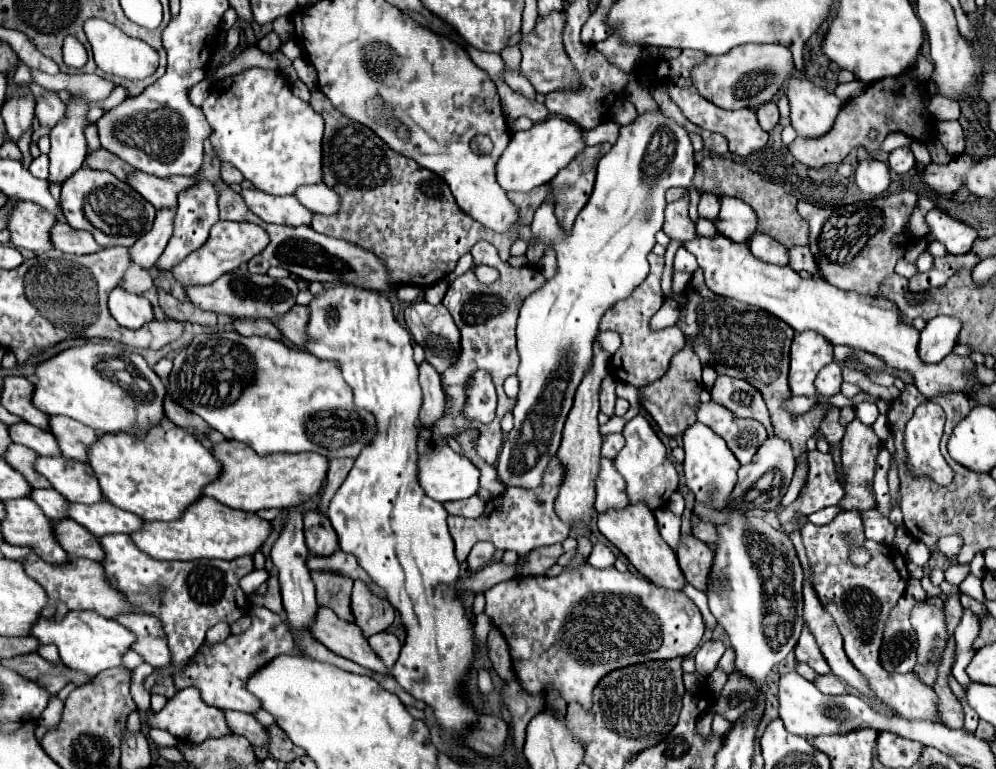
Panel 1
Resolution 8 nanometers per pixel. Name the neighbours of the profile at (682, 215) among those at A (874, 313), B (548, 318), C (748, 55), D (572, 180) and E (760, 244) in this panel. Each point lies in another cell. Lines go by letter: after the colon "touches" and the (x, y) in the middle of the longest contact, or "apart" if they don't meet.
A: touches (690, 239)
B: touches (688, 207)
C: apart
D: apart
E: apart

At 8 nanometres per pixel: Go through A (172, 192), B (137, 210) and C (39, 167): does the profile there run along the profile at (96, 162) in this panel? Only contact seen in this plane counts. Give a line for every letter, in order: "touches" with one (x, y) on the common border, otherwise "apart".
A: touches (130, 173)
B: touches (106, 170)
C: apart

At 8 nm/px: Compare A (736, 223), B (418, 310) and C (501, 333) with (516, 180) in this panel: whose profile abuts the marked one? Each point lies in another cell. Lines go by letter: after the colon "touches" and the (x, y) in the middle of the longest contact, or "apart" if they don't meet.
A: apart
B: apart
C: apart

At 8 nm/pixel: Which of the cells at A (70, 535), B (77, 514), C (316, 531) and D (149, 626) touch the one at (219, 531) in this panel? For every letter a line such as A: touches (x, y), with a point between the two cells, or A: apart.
A: apart
B: touches (138, 531)
C: apart
D: apart

